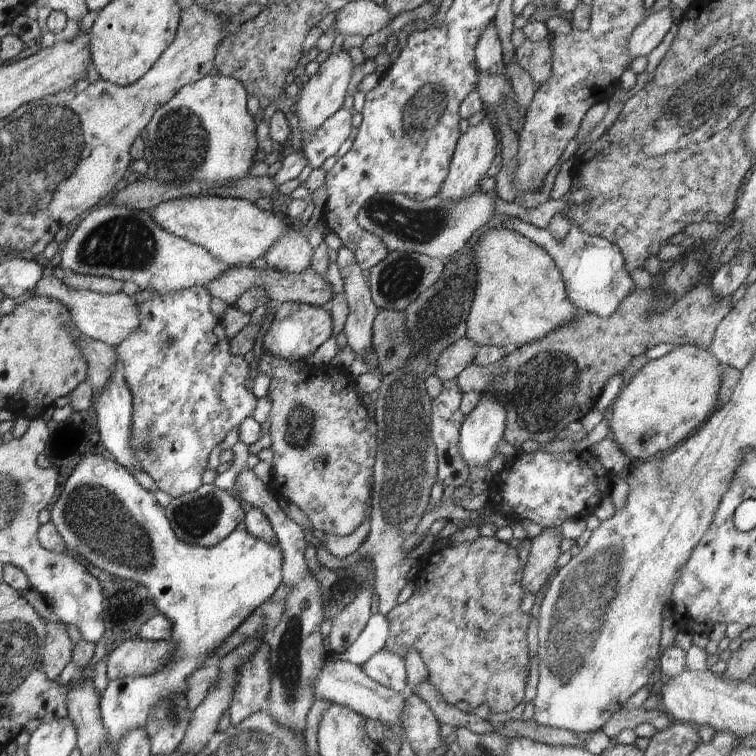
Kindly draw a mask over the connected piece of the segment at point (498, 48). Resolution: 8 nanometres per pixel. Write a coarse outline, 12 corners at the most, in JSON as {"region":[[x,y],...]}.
{"region":[[490,24],[478,38],[475,55],[481,74],[504,70],[502,45]]}

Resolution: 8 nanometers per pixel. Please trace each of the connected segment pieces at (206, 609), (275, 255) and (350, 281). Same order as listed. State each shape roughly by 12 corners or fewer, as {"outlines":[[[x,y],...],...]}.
{"outlines":[[[86,454],[51,521],[70,553],[150,592],[168,668],[109,681],[108,742],[145,728],[282,584],[238,528],[186,544],[154,492]],[[297,223],[264,254],[267,268],[300,274],[313,248]],[[337,251],[349,309],[343,328],[352,352],[373,350],[378,308],[353,252]]]}

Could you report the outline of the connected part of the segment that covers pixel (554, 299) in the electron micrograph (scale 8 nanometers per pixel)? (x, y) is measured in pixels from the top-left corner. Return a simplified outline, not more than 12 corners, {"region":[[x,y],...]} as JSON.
{"region":[[502,226],[470,248],[465,336],[508,350],[576,322],[544,248]]}

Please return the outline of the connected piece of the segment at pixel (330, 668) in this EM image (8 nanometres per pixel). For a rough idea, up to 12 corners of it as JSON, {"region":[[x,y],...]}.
{"region":[[327,662],[314,700],[404,730],[404,698],[363,667]]}

